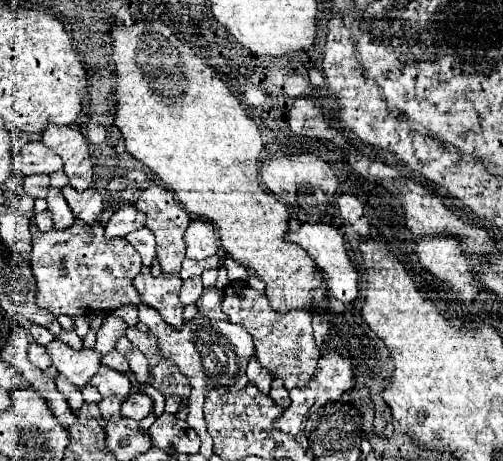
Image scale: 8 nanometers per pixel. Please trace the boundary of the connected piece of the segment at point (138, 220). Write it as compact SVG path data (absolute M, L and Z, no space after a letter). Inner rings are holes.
M121 206L111 220L105 226L105 236L107 238L117 238L117 236L127 236L133 230L139 230L145 226L145 214L135 210L135 206Z

